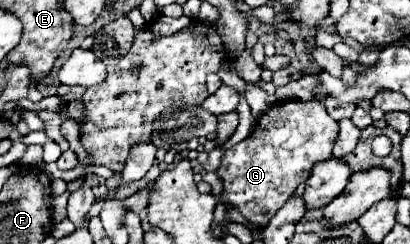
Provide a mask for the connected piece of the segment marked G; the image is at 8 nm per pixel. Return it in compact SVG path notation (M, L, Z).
M319 100L277 102L263 114L253 132L223 152L217 176L223 182L221 202L237 208L257 228L265 228L267 220L293 196L297 186L307 180L313 164L331 158L339 124L327 114Z

